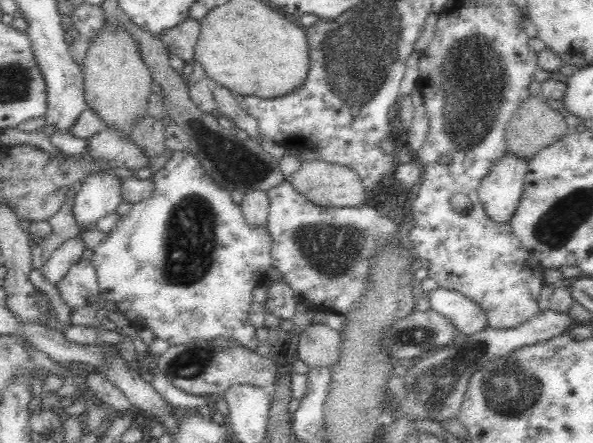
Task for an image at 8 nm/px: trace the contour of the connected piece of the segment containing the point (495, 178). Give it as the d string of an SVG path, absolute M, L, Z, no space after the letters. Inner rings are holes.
M504 155L482 178L477 196L486 216L497 225L511 225L524 191L526 172L527 161L516 155Z

